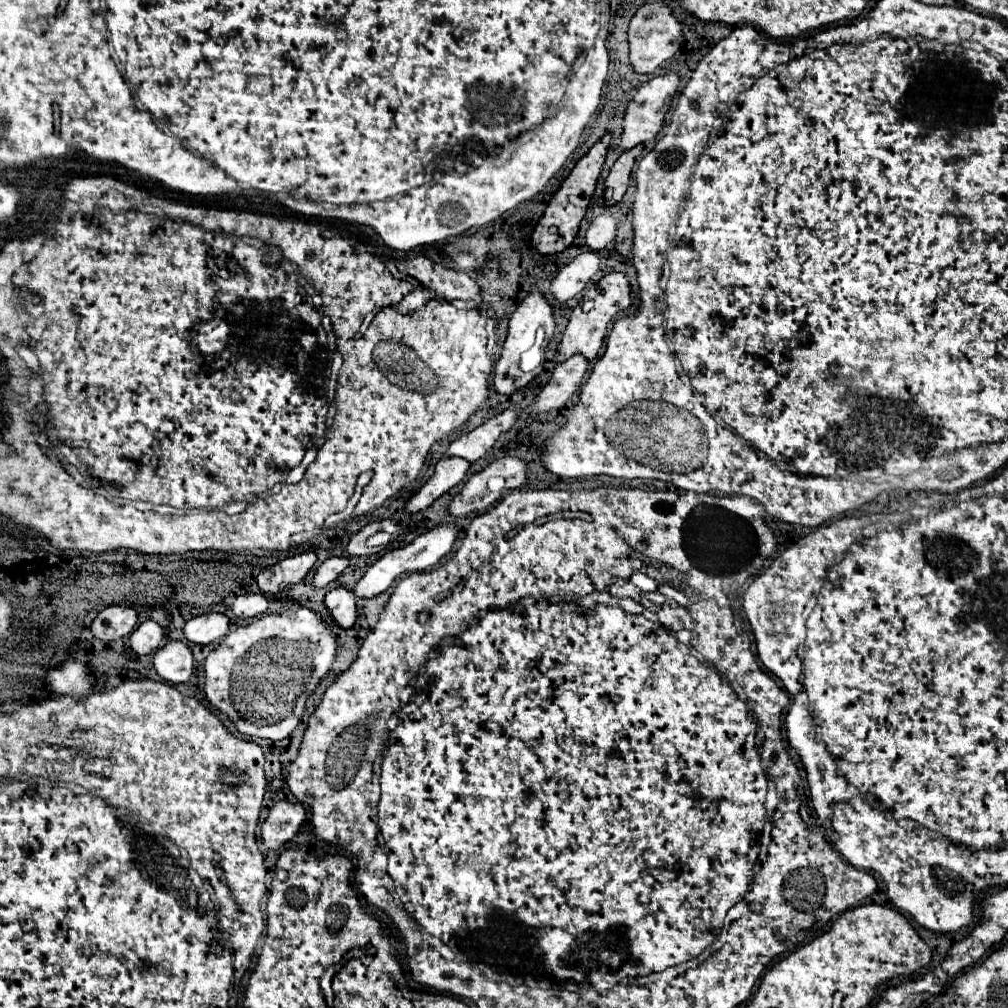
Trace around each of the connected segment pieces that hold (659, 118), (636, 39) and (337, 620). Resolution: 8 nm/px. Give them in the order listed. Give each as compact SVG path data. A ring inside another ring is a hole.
M675 73L669 75L661 75L661 77L653 77L651 81L647 81L645 85L641 85L635 93L635 97L631 99L631 103L625 109L625 117L623 117L623 133L621 133L621 151L633 149L641 143L647 143L651 139L655 139L655 135L661 131L665 115L673 103L673 97L677 93L679 87L679 77Z
M647 3L643 5L635 17L629 23L629 61L635 73L639 75L649 75L661 63L671 59L679 47L683 45L683 33L681 33L681 23L677 17L671 13L671 9L665 3Z
M345 587L331 589L325 597L325 607L331 613L331 619L339 629L351 629L353 627L353 623L357 619L353 591L349 591Z

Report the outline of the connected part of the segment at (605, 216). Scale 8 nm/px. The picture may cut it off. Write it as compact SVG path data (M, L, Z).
M611 211L601 213L599 217L595 217L595 221L589 225L587 233L585 233L585 245L591 251L599 251L603 247L607 247L607 243L613 241L615 237L615 229L617 227L617 219Z

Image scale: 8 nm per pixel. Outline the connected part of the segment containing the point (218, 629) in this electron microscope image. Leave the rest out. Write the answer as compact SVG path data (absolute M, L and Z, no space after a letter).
M211 611L211 613L191 617L183 627L183 635L189 643L209 645L209 643L215 643L221 637L225 637L229 627L231 627L231 621L227 615Z

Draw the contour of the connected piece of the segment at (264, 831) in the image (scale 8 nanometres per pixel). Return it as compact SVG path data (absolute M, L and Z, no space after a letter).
M289 801L275 803L275 807L269 809L265 823L261 825L259 841L263 849L277 851L283 845L287 845L295 837L295 833L301 829L303 821L305 821L303 805L289 803Z

